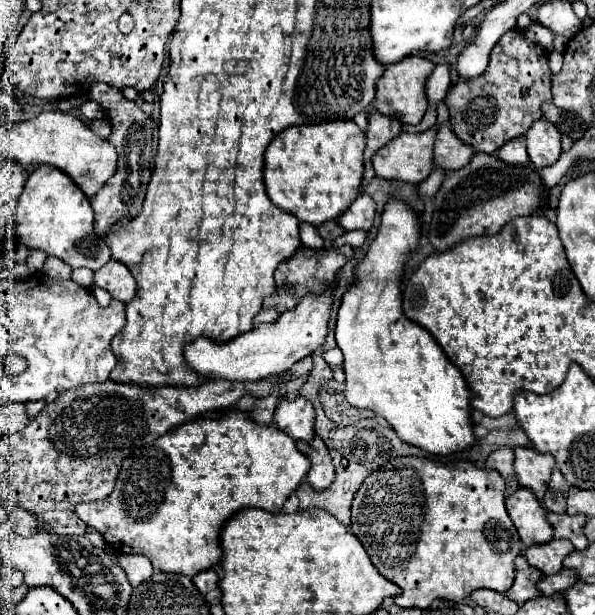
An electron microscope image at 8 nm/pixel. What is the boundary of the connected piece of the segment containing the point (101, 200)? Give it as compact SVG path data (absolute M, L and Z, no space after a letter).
M93 82L87 94L91 100L103 106L107 118L111 120L113 132L109 140L119 152L119 170L117 174L105 184L105 188L91 200L95 212L95 234L105 236L113 230L115 224L121 220L133 220L143 206L145 190L151 178L151 140L153 140L153 120L145 116L145 112L135 104L121 96L121 92L109 84Z

